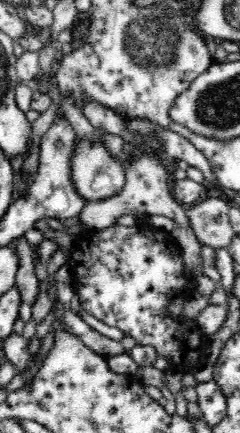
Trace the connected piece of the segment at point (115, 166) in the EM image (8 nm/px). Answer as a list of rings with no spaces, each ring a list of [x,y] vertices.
[[[75,137],[69,157],[69,180],[75,187],[76,193],[87,201],[105,200],[118,195],[126,183],[126,162],[120,156],[112,154],[106,144],[95,138]]]

